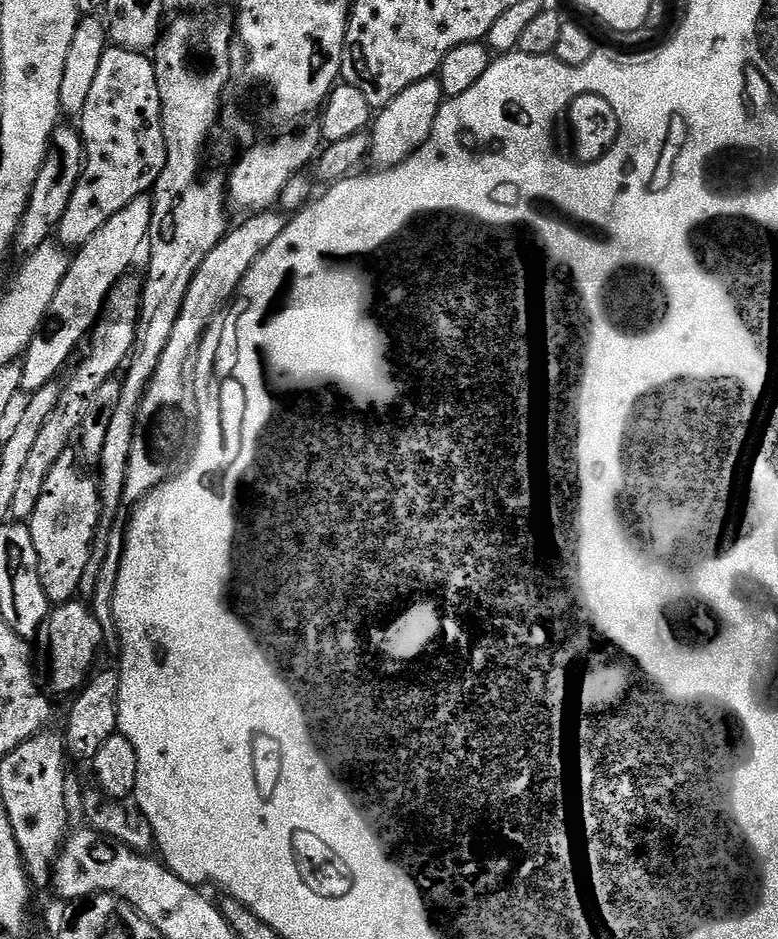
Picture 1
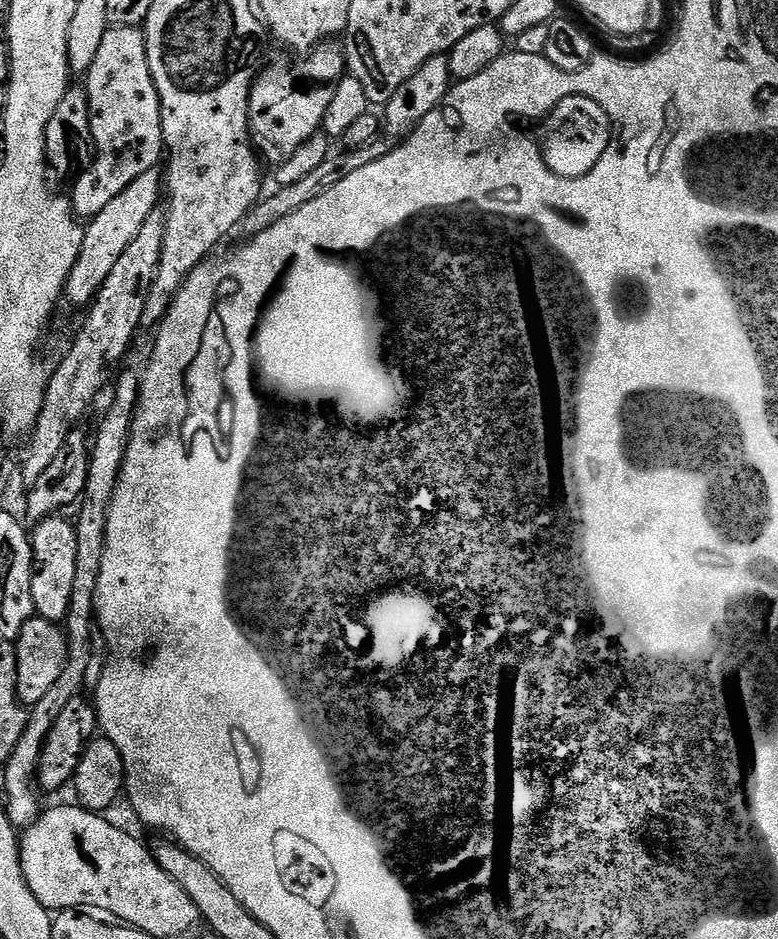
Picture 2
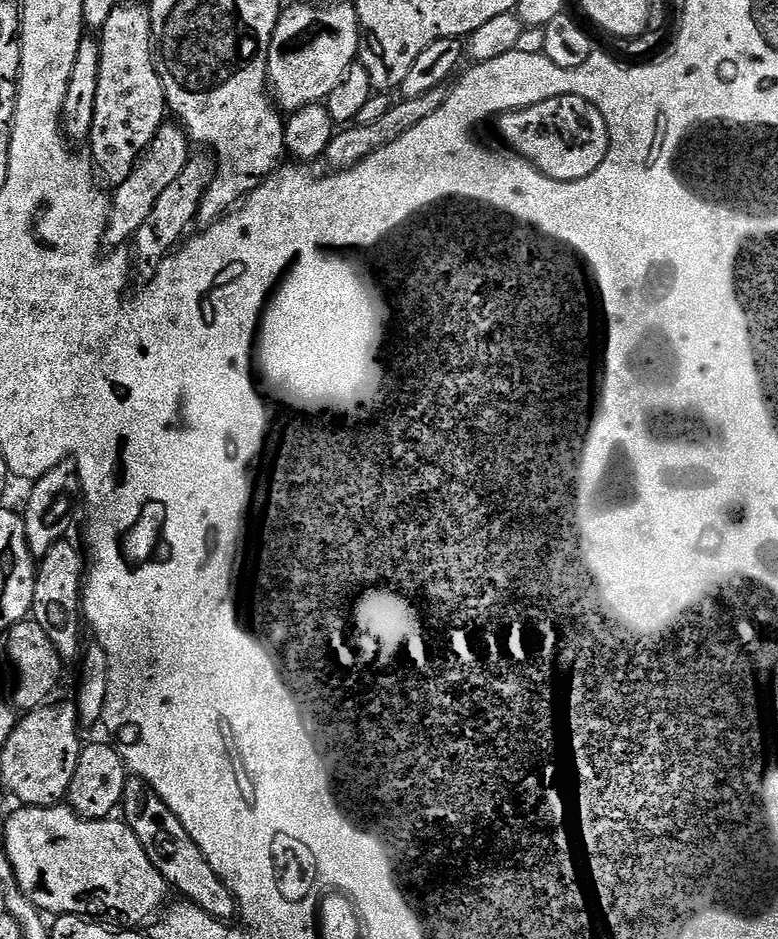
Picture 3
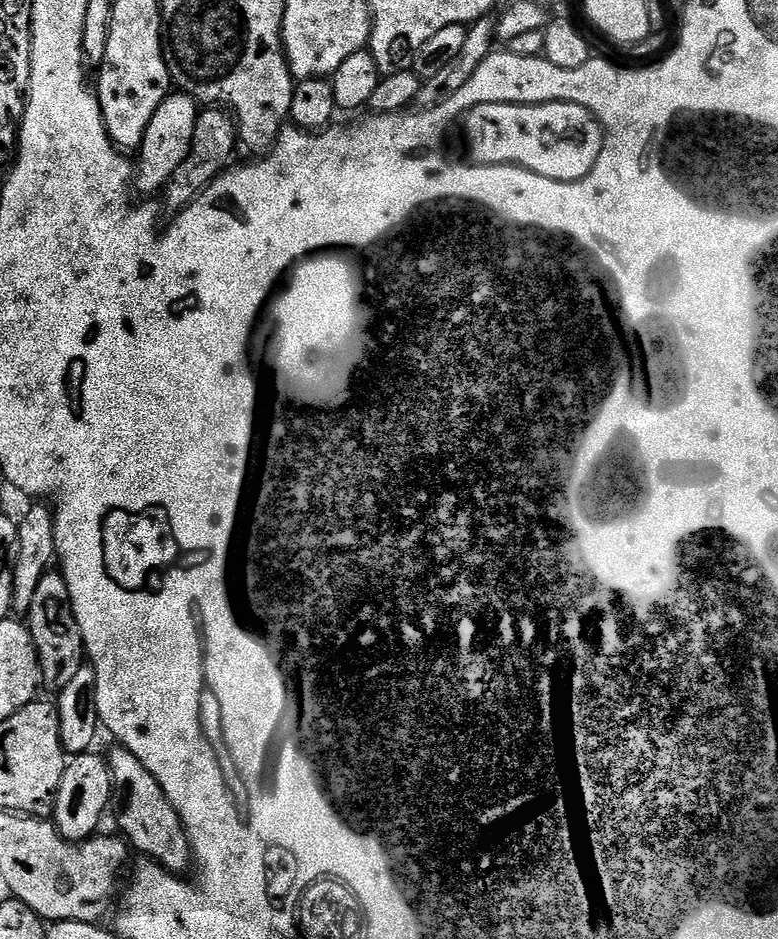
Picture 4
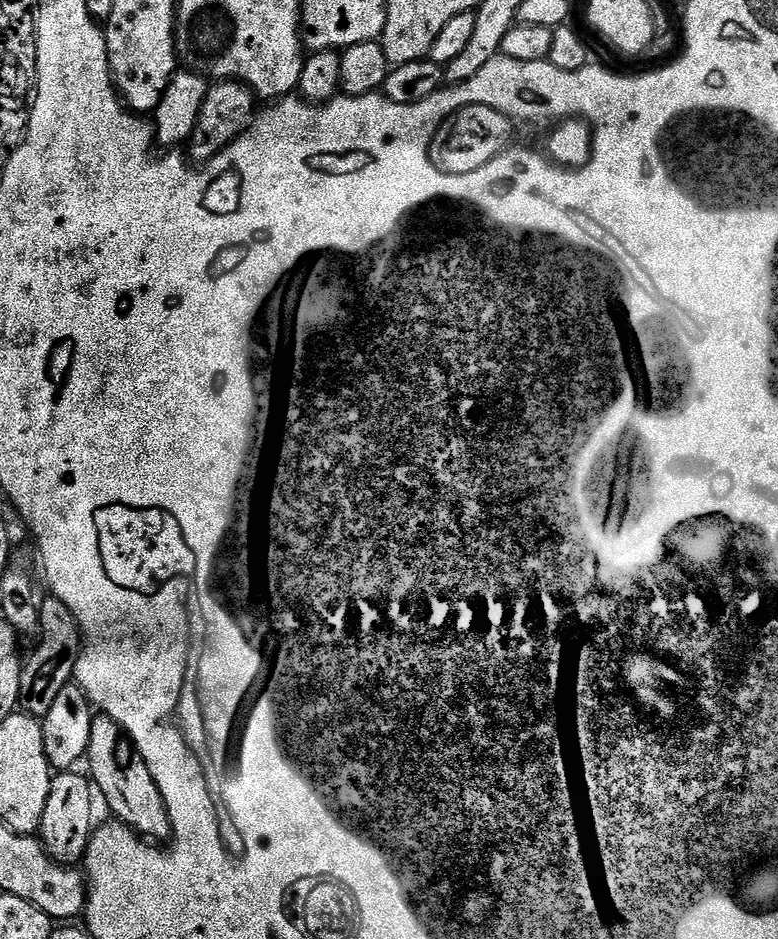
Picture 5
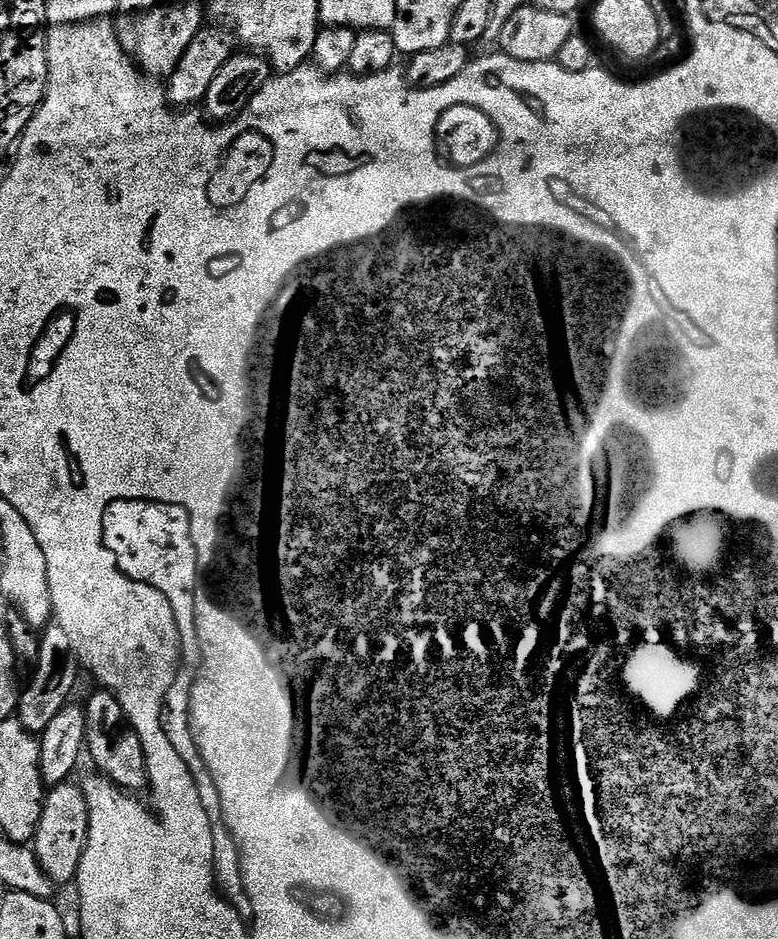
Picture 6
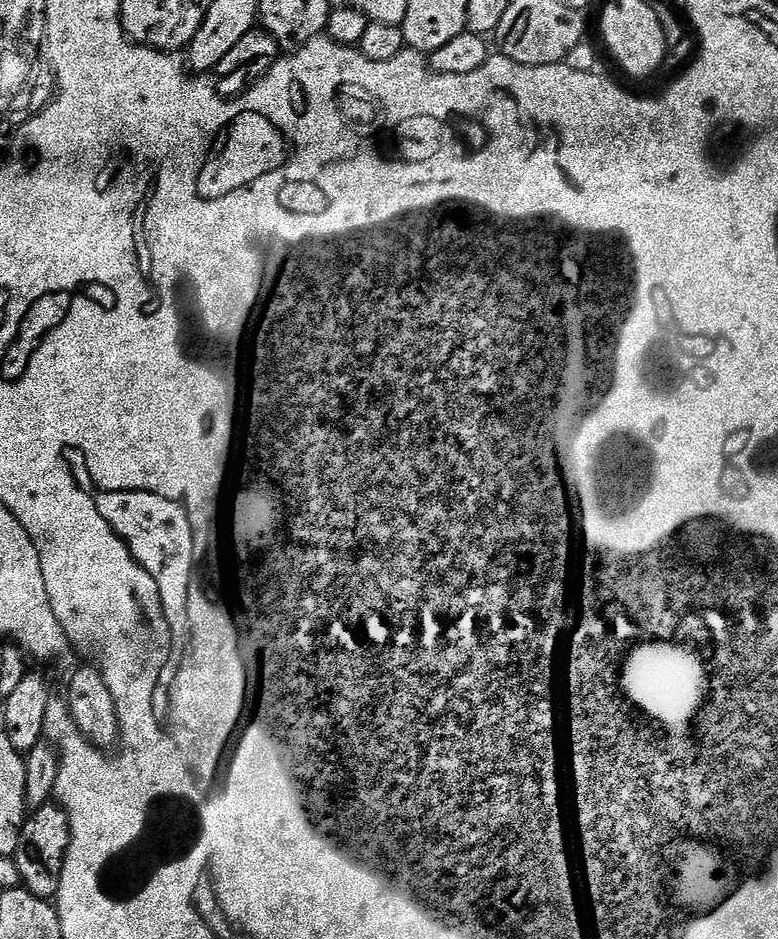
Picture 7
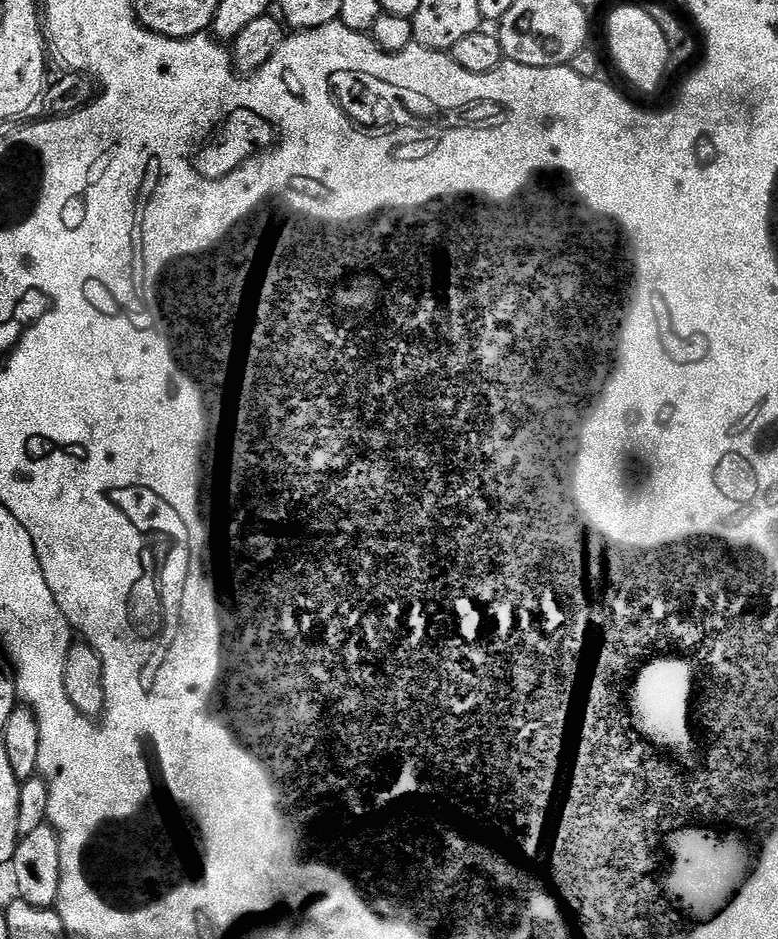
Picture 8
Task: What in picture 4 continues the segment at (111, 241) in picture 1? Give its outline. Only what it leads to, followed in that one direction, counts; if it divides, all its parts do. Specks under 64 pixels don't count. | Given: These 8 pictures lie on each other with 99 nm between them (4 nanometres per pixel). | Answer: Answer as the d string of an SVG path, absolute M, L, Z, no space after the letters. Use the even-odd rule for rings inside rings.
M179 90L173 91L154 110L154 118L150 118L150 126L146 126L146 134L142 138L138 149L140 161L134 164L134 188L141 197L148 198L151 192L159 193L168 185L168 179L186 162L186 158L192 153L194 142L194 126L196 119L200 117L201 109L196 99Z

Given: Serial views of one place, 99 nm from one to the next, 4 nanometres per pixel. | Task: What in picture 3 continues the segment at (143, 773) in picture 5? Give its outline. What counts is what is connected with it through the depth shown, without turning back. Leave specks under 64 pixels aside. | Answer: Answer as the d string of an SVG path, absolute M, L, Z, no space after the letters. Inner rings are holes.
M129 775L124 787L122 819L130 830L134 830L134 838L142 842L142 850L146 850L150 862L154 862L154 870L162 874L169 889L176 891L177 888L187 903L196 905L216 920L228 922L231 916L237 915L236 895L220 881L220 875L210 862L206 862L202 850L194 838L186 834L186 826L182 826L170 806L166 806L166 802L162 802L162 798L158 798L139 776Z

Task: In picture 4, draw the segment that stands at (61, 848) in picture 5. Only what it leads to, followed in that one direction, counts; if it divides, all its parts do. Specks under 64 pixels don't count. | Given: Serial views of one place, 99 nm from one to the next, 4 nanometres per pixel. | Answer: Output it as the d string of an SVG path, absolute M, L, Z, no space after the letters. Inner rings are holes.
M89 750L73 755L64 765L62 782L56 791L56 801L52 803L51 823L55 824L61 838L69 844L78 844L81 840L91 840L101 831L100 823L108 812L108 803L113 803L114 789L108 761L103 755L95 756Z

